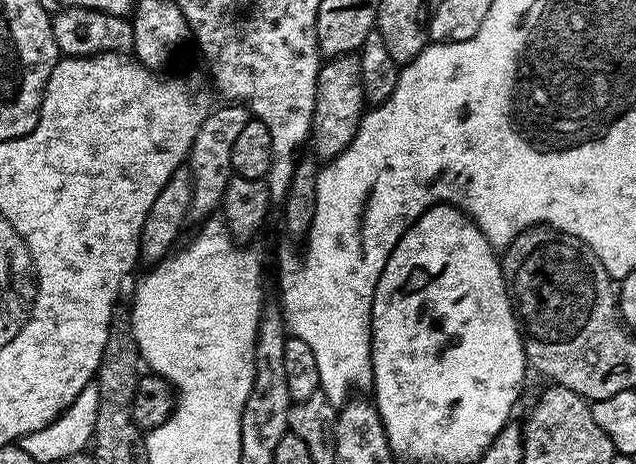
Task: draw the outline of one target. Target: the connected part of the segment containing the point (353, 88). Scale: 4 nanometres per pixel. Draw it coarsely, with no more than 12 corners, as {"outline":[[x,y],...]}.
{"outline":[[357,53],[323,61],[312,146],[332,160],[367,106]]}

